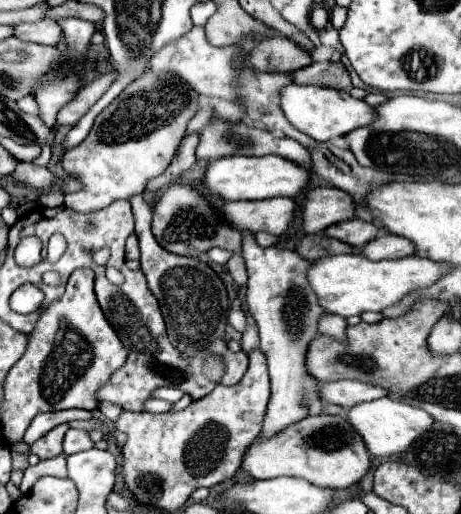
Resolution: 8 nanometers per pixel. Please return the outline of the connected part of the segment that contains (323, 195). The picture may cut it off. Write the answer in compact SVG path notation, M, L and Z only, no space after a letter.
M315 188L303 202L303 230L307 234L323 232L349 218L355 218L355 204L351 194L339 188Z

